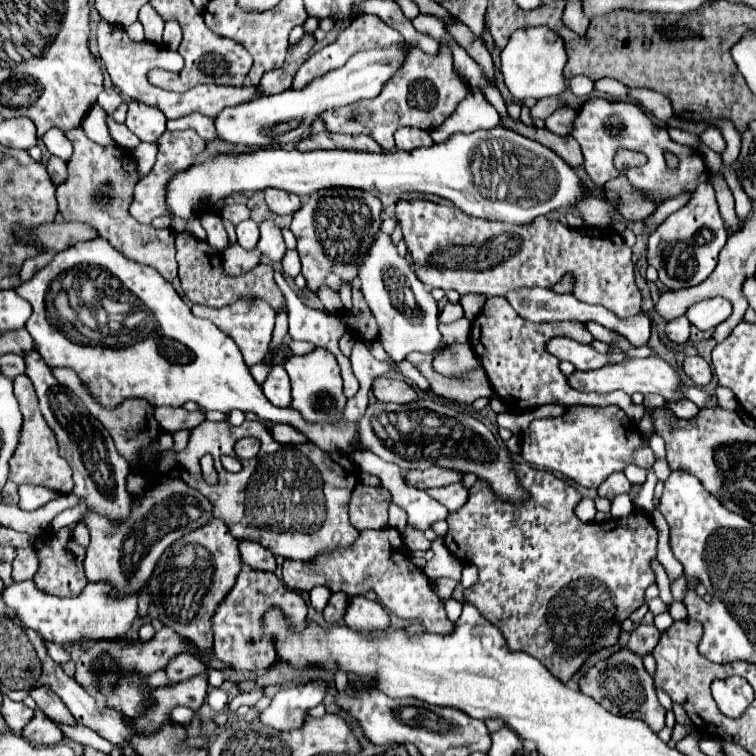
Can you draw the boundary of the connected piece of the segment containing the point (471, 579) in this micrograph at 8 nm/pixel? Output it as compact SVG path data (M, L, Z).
M467 563L462 570L462 577L460 583L466 589L473 586L478 581L478 569L475 565Z

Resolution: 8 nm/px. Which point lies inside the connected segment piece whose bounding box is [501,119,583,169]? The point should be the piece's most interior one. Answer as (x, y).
(568, 149)

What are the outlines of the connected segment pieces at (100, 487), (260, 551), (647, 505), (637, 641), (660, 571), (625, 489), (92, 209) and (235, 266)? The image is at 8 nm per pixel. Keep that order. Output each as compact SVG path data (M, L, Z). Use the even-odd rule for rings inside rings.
M37 351L27 353L25 363L27 363L27 377L33 381L37 397L39 397L43 417L57 435L59 453L61 457L69 461L73 469L73 483L75 483L73 493L79 497L85 497L85 503L59 513L51 521L49 529L53 531L53 527L65 527L65 525L75 523L75 517L81 517L87 511L87 507L93 507L95 513L107 515L113 521L125 519L125 515L129 515L129 503L131 503L131 495L127 491L129 463L123 455L119 455L113 443L113 437L109 435L105 427L101 427L101 423L93 415L89 415L89 409L69 387L65 385L61 387L61 383L53 377L51 369L45 365L45 361L41 359Z
M241 541L239 551L241 551L241 561L245 565L249 565L251 569L275 571L275 555L271 551L267 551L265 547L261 547L259 543Z
M649 467L649 469L647 469L647 481L645 481L643 487L641 487L643 491L639 491L637 499L633 500L633 506L641 509L641 511L645 511L648 515L655 510L653 501L653 489L655 489L655 485L657 485L657 477L655 477L653 467Z
M635 627L629 639L629 651L633 651L639 657L645 657L649 653L653 653L657 639L659 639L659 631L655 627Z
M653 561L653 571L655 571L655 575L657 575L657 587L659 587L659 591L661 591L659 597L661 597L667 605L671 605L671 603L673 603L671 583L669 583L669 577L667 577L667 573L665 573L665 569L661 567L659 561Z
M611 473L605 479L605 483L599 487L599 495L607 497L607 499L613 499L613 495L629 493L629 487L631 487L631 483L627 481L627 477L623 473Z
M69 131L69 141L75 151L67 161L69 177L63 185L57 187L59 213L65 221L79 221L91 225L99 237L107 239L119 253L137 263L157 269L167 281L177 277L175 261L175 231L173 229L155 229L153 225L137 223L129 213L129 203L133 201L133 187L139 181L135 171L137 161L129 151L117 147L101 147L85 137L81 131Z
M231 245L222 252L223 269L227 275L241 275L259 265L261 253L257 249L245 251L241 245Z

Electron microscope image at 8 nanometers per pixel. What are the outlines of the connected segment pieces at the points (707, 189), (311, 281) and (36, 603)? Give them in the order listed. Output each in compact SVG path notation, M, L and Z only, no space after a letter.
M701 183L687 205L671 213L651 235L647 247L647 263L659 271L659 281L669 289L685 289L705 281L717 265L717 255L727 241L723 219L717 211L713 185Z
M333 187L333 189L321 189L307 197L303 207L293 215L291 231L297 237L297 251L301 257L301 273L307 279L307 287L317 293L319 287L327 285L335 291L341 289L341 285L353 285L353 281L359 275L359 267L363 263L363 257L369 253L377 231L381 225L381 201L369 191L363 189L345 189L345 187Z
M33 580L13 583L3 587L1 597L9 609L17 613L17 617L33 631L37 631L43 639L69 645L69 643L85 643L89 639L117 639L123 637L133 619L137 617L137 595L129 595L125 599L109 599L111 587L107 583L87 583L83 593L75 599L59 599L37 591Z

